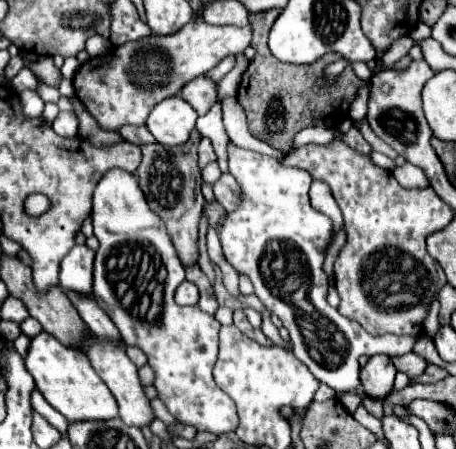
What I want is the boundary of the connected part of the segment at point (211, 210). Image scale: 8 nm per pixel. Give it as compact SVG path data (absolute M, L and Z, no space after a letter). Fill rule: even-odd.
M214 202L214 204L206 204L208 224L216 228L216 226L218 226L218 220L220 220L220 216L222 216L222 212L224 212L224 208L222 208L222 206L218 206L218 202Z

